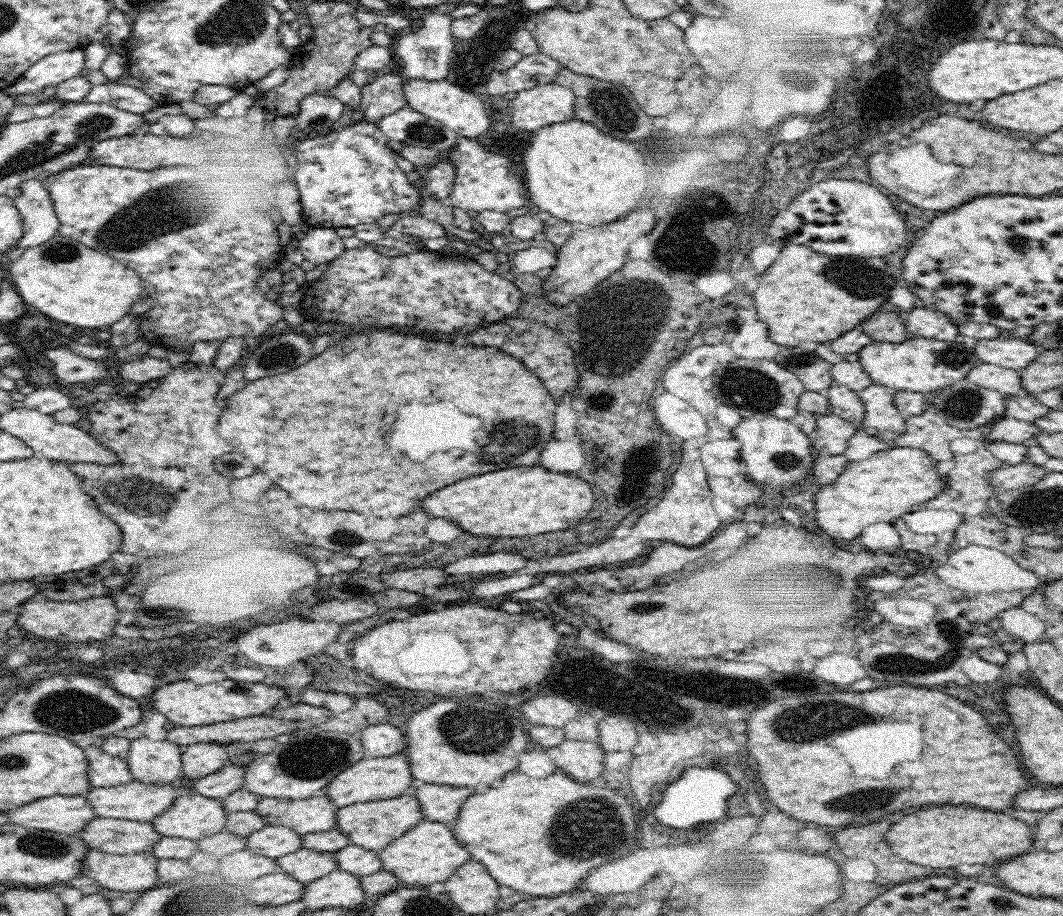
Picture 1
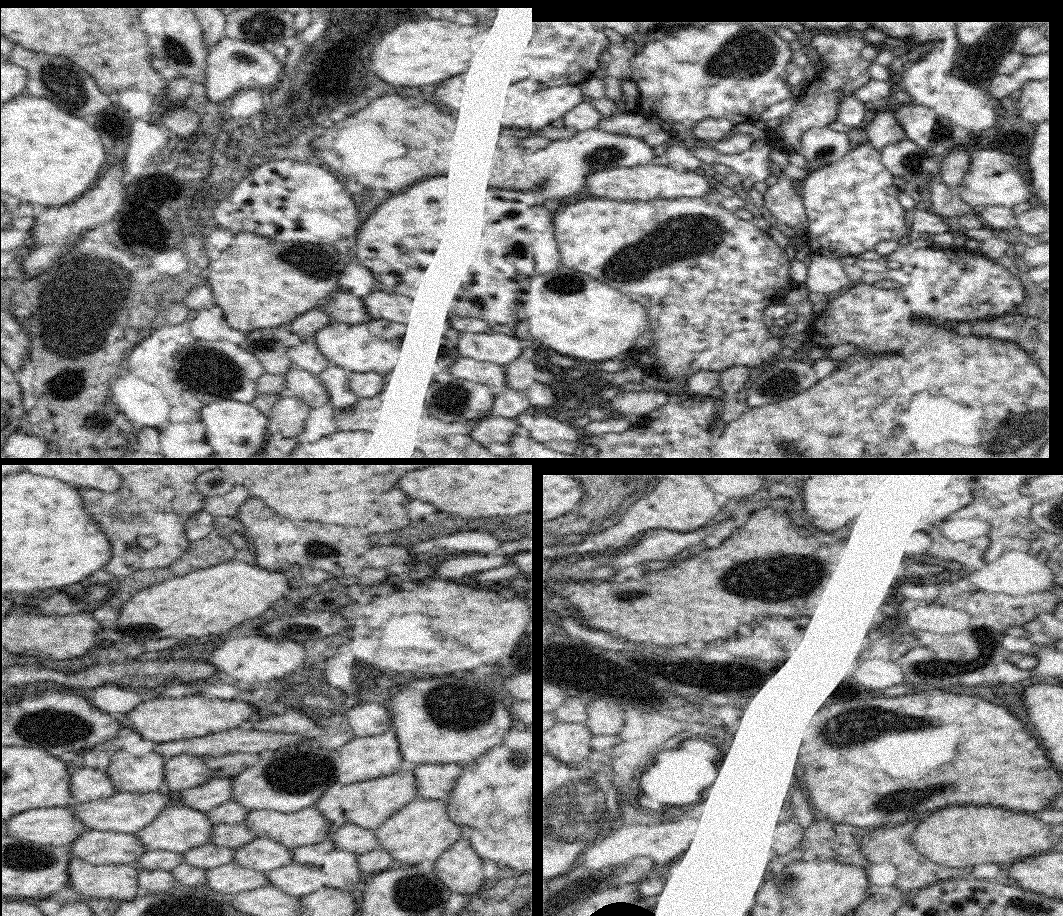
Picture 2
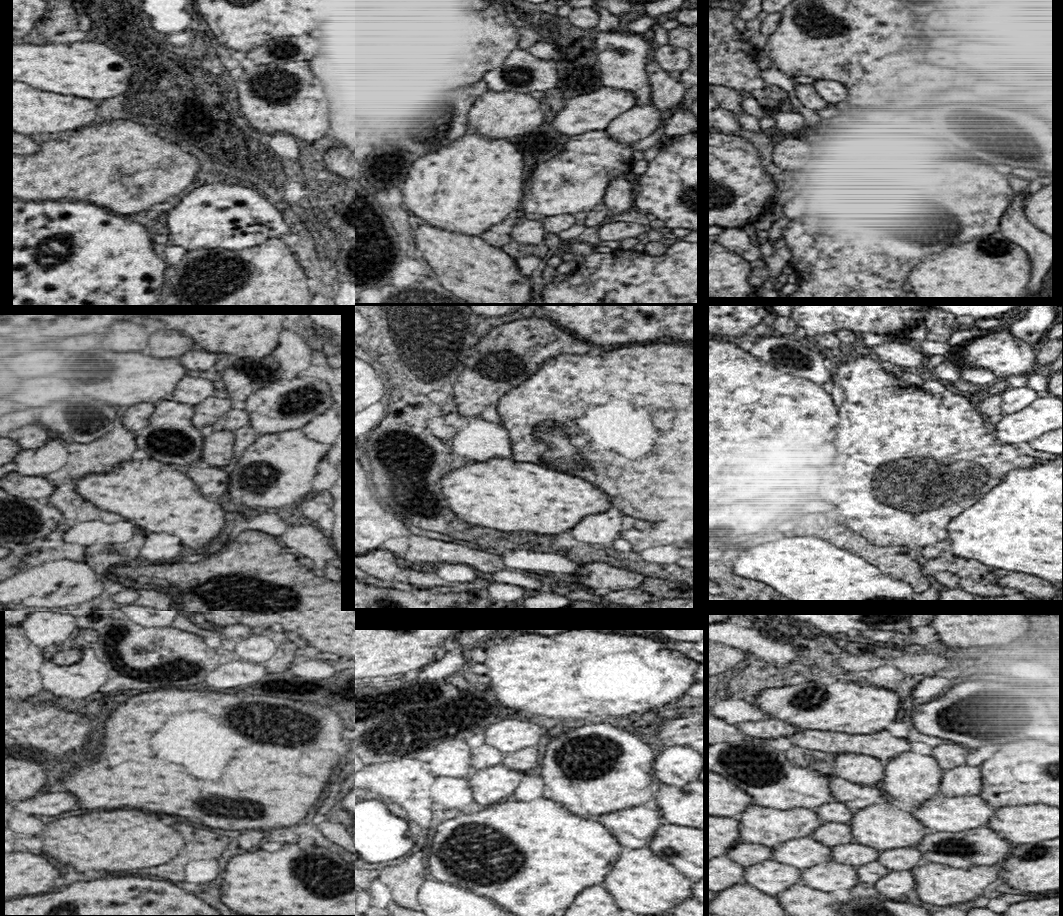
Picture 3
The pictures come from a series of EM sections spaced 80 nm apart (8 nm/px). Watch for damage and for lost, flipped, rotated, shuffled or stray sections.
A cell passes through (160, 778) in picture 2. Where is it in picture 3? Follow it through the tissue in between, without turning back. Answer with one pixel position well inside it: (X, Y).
(912, 777)

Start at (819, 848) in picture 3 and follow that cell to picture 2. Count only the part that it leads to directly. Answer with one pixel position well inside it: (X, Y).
(264, 854)

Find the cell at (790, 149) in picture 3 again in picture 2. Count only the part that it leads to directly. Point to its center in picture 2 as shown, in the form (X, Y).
(784, 201)

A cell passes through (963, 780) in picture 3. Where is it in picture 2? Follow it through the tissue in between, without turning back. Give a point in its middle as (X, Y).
(88, 785)

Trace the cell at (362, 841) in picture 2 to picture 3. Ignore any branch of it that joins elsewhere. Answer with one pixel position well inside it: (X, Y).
(714, 875)

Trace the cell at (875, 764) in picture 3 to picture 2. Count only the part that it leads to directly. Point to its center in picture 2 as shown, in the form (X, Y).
(184, 773)

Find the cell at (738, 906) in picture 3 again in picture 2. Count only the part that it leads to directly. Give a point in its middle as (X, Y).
(339, 868)

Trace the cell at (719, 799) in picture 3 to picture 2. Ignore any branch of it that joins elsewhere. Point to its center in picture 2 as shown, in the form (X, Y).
(366, 757)

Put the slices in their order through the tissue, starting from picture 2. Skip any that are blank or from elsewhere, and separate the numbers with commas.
2, 1, 3

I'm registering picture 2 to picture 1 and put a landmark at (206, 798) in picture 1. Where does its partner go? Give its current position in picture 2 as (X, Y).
(183, 814)

